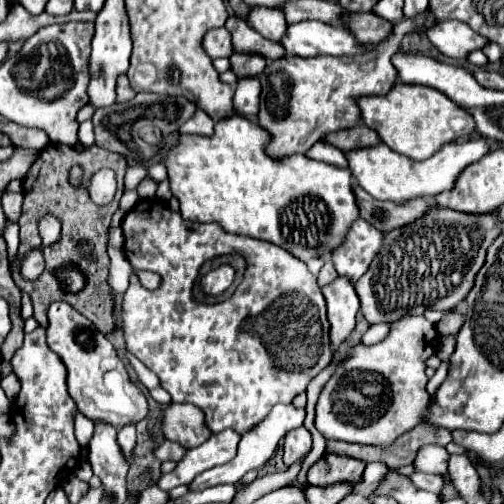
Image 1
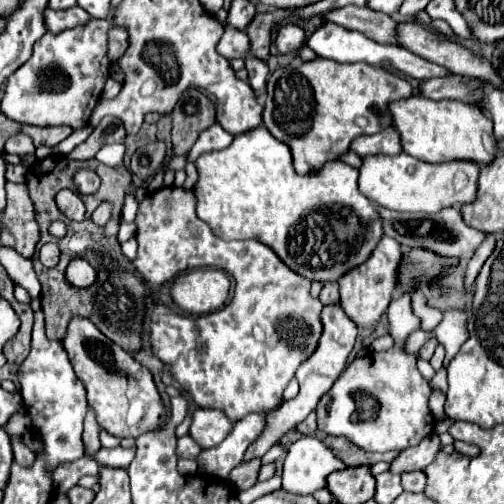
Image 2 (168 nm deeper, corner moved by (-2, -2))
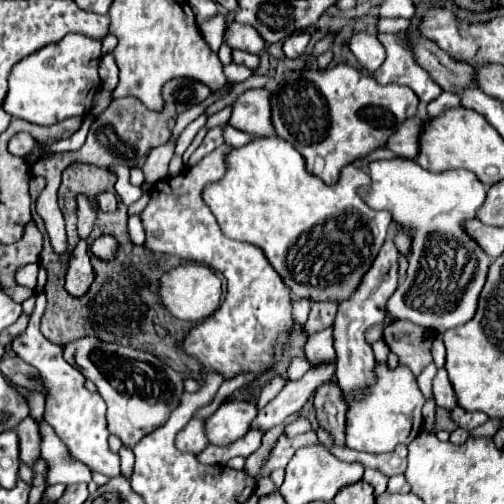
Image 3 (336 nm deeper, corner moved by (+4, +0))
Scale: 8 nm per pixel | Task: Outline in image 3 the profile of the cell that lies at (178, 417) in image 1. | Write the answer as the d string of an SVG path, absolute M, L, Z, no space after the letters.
M224 401L214 415L210 415L206 419L206 435L210 439L212 445L230 445L236 439L244 437L250 431L250 421L254 421L254 417L258 415L256 405L252 403L244 403L244 401Z

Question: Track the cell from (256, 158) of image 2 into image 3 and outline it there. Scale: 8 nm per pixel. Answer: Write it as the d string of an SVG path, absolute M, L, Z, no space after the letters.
M258 137L228 155L226 177L204 189L204 201L226 237L262 249L268 263L282 277L296 299L340 303L350 297L354 289L358 289L392 223L388 211L374 211L366 205L366 201L362 201L358 189L366 185L370 185L368 173L364 169L356 169L354 165L342 169L338 183L326 185L306 171L304 157L288 141L282 141L280 137Z

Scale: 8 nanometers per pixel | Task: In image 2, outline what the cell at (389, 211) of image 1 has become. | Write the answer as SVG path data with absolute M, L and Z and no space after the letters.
M378 207L378 215L382 221L384 235L396 239L402 247L424 247L424 249L436 251L438 255L452 255L452 257L460 257L464 261L470 261L476 247L484 241L484 233L468 227L462 221L460 211L456 207L446 207L444 211L438 211L436 215L400 213L400 211Z

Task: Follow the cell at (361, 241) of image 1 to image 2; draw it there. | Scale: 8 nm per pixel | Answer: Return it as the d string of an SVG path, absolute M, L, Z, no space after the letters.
M382 237L376 245L376 251L372 251L370 259L364 261L356 271L348 271L348 275L342 275L338 279L340 283L340 301L346 311L346 315L356 323L364 325L368 329L374 329L380 315L388 309L388 303L392 299L392 291L396 287L396 267L400 263L400 245L394 239Z

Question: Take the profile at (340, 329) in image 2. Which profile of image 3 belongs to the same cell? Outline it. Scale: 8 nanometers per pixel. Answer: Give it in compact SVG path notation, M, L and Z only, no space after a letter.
M332 327L324 329L322 333L314 333L308 337L306 345L304 345L304 353L310 359L312 365L324 363L324 361L334 361L336 353L334 353L334 335L332 335Z

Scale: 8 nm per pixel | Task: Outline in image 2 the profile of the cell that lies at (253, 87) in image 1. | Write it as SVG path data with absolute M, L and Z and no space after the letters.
M246 59L246 69L248 69L248 83L254 89L256 95L264 91L266 85L266 75L268 75L268 65L266 61L260 59Z

